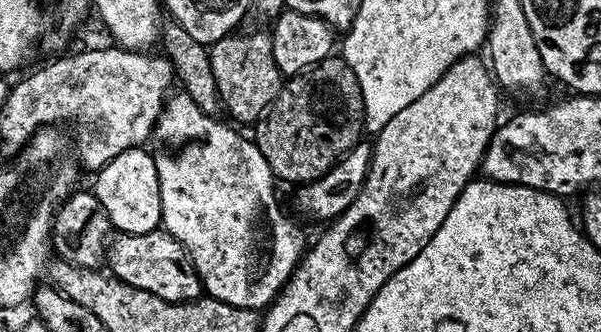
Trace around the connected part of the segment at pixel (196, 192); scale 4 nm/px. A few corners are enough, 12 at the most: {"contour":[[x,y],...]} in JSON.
{"contour":[[171,94],[161,226],[203,292],[253,311],[308,239],[253,138]]}

